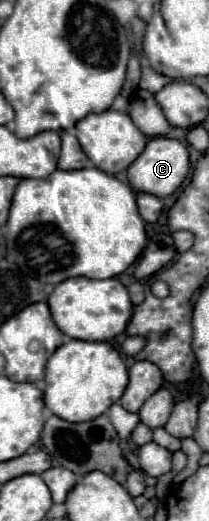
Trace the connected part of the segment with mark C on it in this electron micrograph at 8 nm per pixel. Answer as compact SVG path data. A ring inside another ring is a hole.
M153 137L145 145L145 149L137 157L137 161L133 161L133 165L127 169L127 179L129 179L131 187L137 191L145 191L155 197L167 197L181 187L181 183L185 181L185 177L189 173L189 167L191 167L189 151L181 141L169 139L169 137Z

